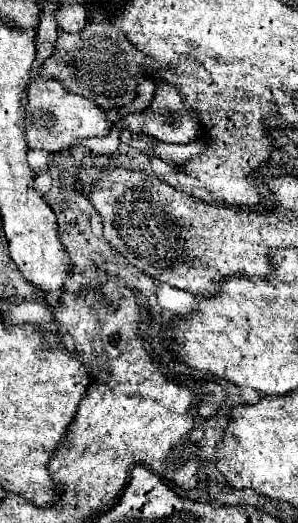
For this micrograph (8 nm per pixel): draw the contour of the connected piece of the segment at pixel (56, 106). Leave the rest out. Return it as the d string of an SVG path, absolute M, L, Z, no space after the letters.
M39 78L37 82L29 84L27 94L29 94L29 104L25 114L25 122L27 122L25 138L29 148L61 152L75 144L81 144L83 138L107 136L109 130L115 126L115 122L107 118L107 110L103 110L97 102L67 90L63 82L55 78Z

